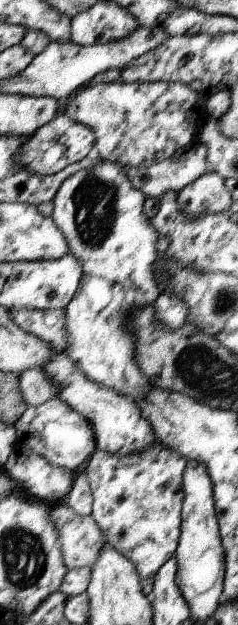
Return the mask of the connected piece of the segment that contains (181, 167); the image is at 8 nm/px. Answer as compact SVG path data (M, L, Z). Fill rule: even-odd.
M194 138L186 148L166 160L144 169L140 166L127 168L128 179L146 197L160 197L166 191L179 191L208 172L207 152L205 143Z

